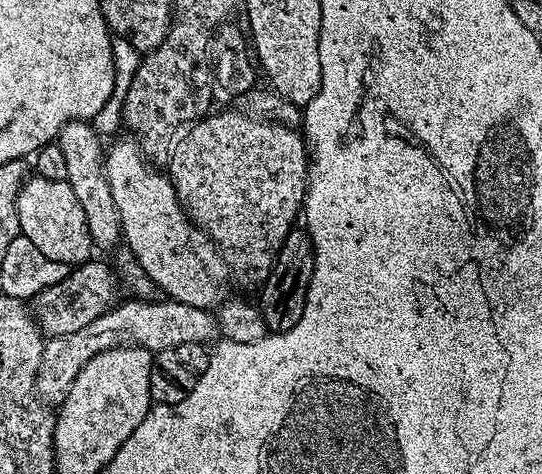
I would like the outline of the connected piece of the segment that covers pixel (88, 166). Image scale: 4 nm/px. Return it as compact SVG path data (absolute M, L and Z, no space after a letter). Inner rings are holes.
M72 120L62 126L55 142L63 150L63 159L67 162L67 180L71 190L75 190L75 198L79 198L79 206L83 206L87 234L90 235L94 249L115 247L122 237L121 219L113 205L109 184L105 181L102 137L97 134L92 123Z

